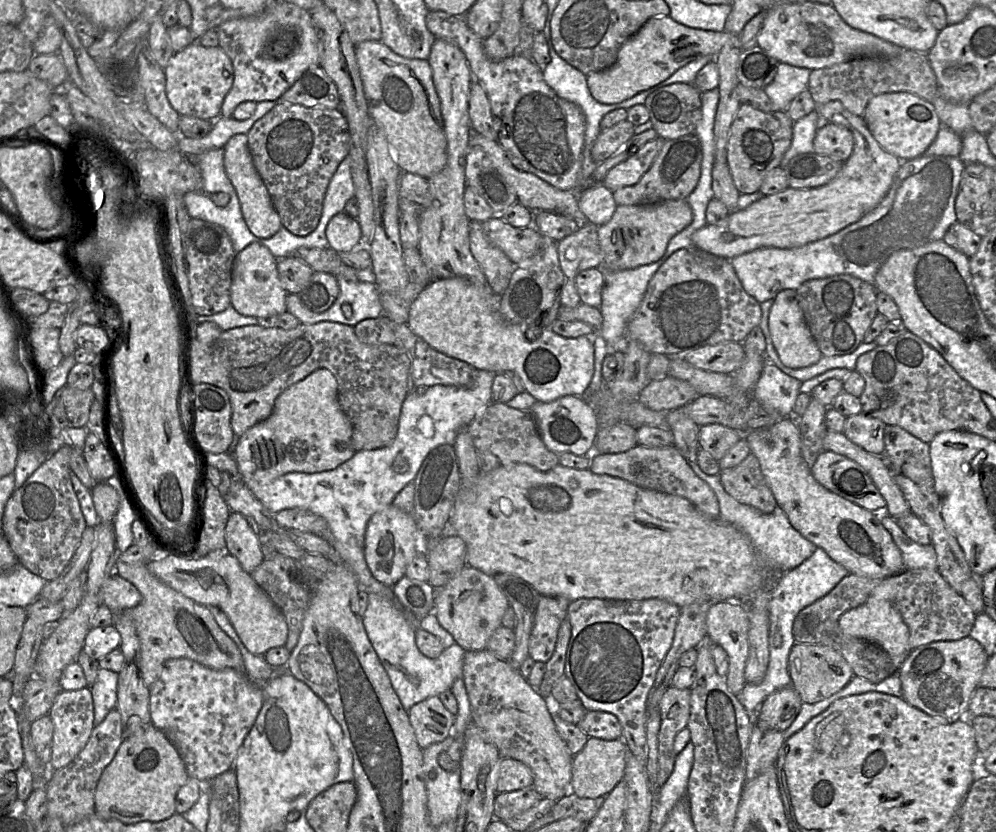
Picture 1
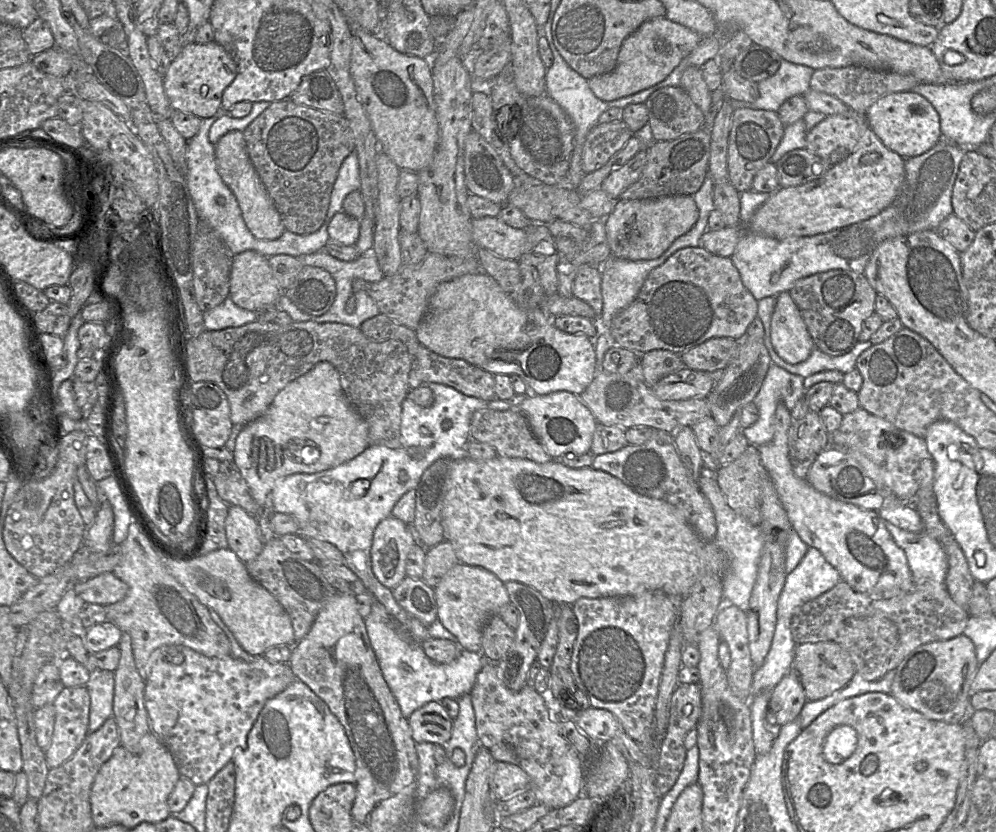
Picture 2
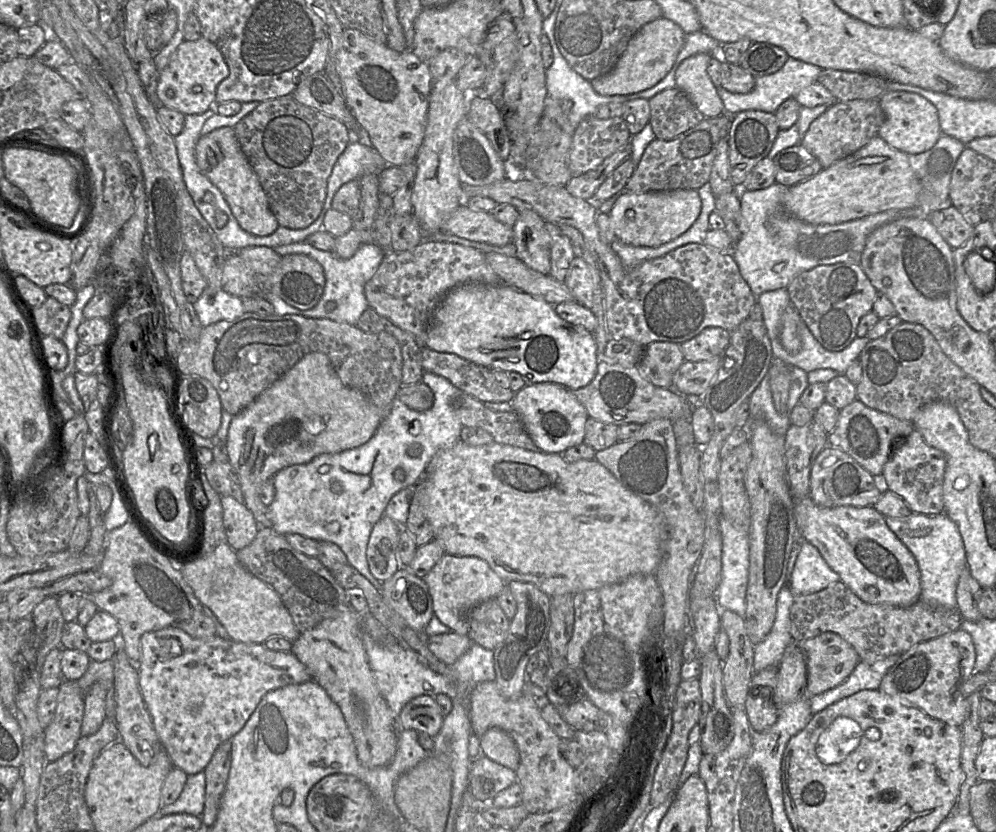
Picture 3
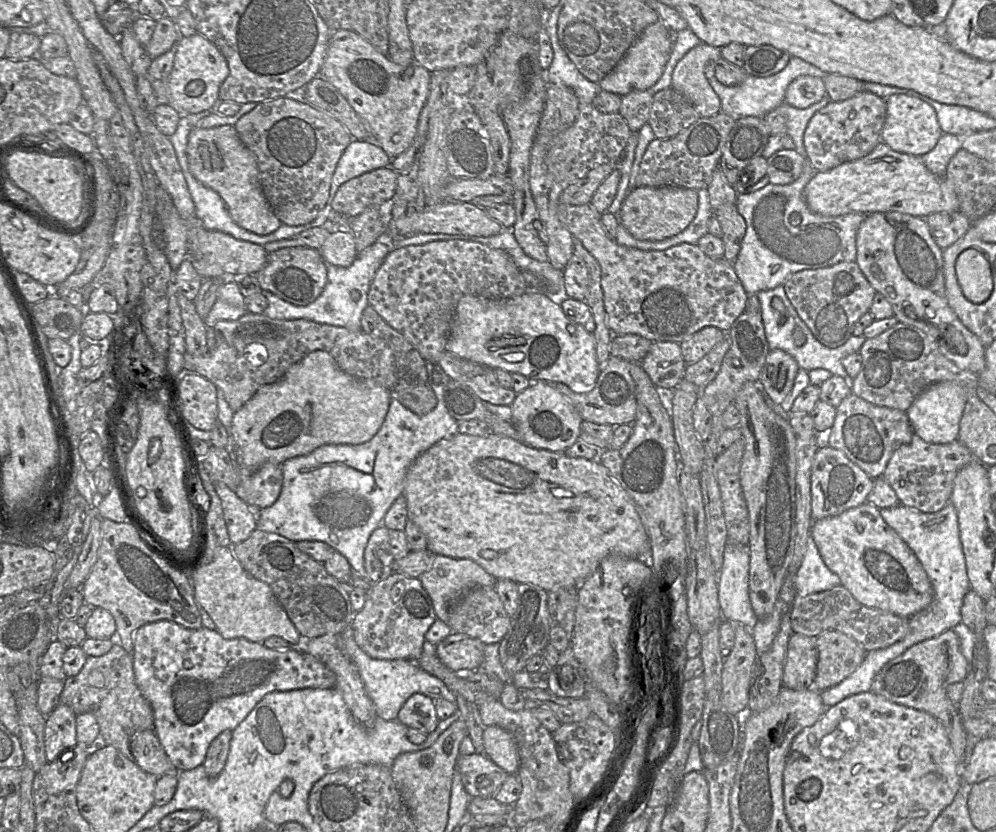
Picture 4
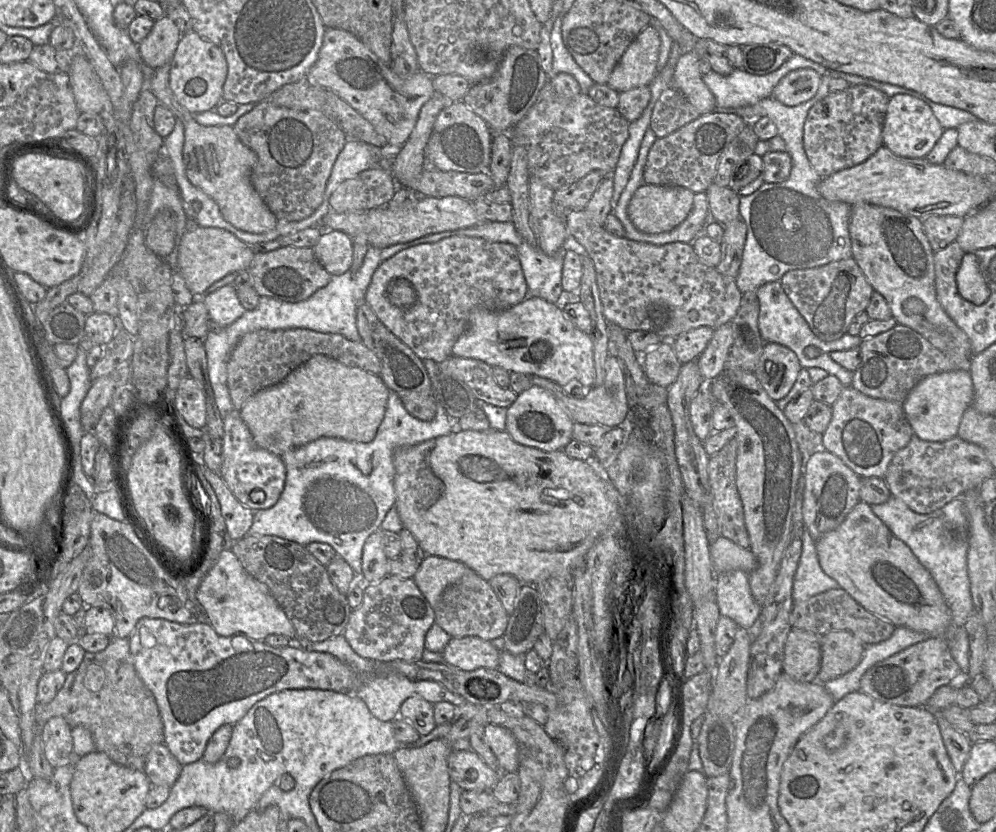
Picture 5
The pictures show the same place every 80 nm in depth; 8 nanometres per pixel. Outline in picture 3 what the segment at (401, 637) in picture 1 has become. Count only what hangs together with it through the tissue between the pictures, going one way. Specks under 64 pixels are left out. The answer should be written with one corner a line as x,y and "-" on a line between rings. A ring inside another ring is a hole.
363,632
362,639
379,691
397,720
403,707
415,697
424,695
436,699
438,695
445,694
452,700
461,702
463,698
470,696
479,683
496,679
494,652
475,643
456,663
448,665
444,674
438,674
422,665
412,652
406,651
398,643
382,644

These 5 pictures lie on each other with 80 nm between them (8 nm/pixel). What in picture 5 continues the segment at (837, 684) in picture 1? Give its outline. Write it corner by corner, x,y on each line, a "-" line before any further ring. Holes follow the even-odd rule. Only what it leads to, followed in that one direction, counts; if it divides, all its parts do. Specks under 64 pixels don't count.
830,631
821,636
821,668
817,681
826,683
838,678
861,661
865,645
852,633

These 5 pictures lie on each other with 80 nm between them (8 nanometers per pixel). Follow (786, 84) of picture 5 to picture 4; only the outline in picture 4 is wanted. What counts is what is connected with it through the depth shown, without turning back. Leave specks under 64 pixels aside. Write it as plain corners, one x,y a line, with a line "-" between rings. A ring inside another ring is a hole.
799,76
787,87
785,103
798,109
806,109
819,102
827,91
821,78

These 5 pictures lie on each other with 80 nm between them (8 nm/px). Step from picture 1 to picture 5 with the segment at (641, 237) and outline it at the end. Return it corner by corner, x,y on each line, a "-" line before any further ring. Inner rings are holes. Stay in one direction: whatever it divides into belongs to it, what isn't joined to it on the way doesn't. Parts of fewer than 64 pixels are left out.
643,184
631,197
627,215
641,232
669,232
687,218
693,208
694,195
683,187

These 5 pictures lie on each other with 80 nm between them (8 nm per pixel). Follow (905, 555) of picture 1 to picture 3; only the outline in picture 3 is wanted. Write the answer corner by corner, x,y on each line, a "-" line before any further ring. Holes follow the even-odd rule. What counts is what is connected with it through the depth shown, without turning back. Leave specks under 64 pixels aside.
944,512
936,515
911,513
904,518
885,517
885,523
896,537
907,547
917,562
921,583
920,600
929,605
956,609
957,583
961,573
966,569
965,550
956,524

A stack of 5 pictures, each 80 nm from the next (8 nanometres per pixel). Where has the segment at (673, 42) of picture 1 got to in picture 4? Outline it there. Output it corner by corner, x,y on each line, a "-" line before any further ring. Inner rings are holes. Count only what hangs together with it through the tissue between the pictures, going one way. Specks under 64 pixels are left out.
661,22
646,27
615,68
598,82
601,90
623,97
633,91
645,91
660,79
673,46
673,33

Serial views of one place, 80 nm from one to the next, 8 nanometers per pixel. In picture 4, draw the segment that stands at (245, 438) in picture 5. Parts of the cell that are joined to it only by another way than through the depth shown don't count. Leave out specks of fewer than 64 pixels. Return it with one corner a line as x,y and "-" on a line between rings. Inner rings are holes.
241,462
236,464
239,476
236,495
252,508
272,506
282,488
282,464
266,462
259,467
248,467

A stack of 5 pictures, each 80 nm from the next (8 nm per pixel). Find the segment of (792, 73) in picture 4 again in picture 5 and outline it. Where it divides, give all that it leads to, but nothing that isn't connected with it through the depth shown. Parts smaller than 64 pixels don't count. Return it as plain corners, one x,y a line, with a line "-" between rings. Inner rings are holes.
794,54
779,69
764,76
753,75
743,69
734,69
731,74
722,76
711,70
708,74
702,75
702,79
713,94
718,108
736,110
754,105
760,100
771,96
773,89
785,75
791,71
806,68
813,69
821,77
827,74
827,69
824,66
804,58
801,55

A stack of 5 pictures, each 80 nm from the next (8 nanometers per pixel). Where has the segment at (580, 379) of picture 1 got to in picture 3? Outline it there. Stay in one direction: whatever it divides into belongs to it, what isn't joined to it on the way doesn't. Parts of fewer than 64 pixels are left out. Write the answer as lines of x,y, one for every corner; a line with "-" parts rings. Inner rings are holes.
466,283
448,291
432,317
426,333
425,347
455,354
492,371
516,372
524,378
526,386
554,383
578,390
590,384
599,364
593,333
583,326
563,320
555,311
554,305
506,284

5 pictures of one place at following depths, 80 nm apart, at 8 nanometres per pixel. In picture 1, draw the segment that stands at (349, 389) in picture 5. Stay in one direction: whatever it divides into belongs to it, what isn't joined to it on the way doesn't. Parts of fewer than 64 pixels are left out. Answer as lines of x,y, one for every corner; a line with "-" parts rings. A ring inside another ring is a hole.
319,368
277,397
271,415
240,436
233,457
243,481
268,484
289,472
318,473
337,468
356,453
350,445
351,436
351,422
338,403
337,381
329,370

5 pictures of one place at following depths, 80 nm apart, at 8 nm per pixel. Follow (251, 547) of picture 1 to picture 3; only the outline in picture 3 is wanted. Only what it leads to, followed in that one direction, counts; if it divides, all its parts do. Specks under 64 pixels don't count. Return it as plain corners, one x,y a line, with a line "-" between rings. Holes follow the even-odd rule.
221,496
221,504
227,544
234,551
241,550
255,539
259,524
244,502
231,496

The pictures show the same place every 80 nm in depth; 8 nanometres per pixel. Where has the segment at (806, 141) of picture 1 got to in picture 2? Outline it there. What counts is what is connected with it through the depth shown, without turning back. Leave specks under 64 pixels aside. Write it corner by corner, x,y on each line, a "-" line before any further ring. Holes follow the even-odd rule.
808,110
803,119
786,126
783,137
770,161
776,164
787,152
805,148
807,133
825,117
823,113

